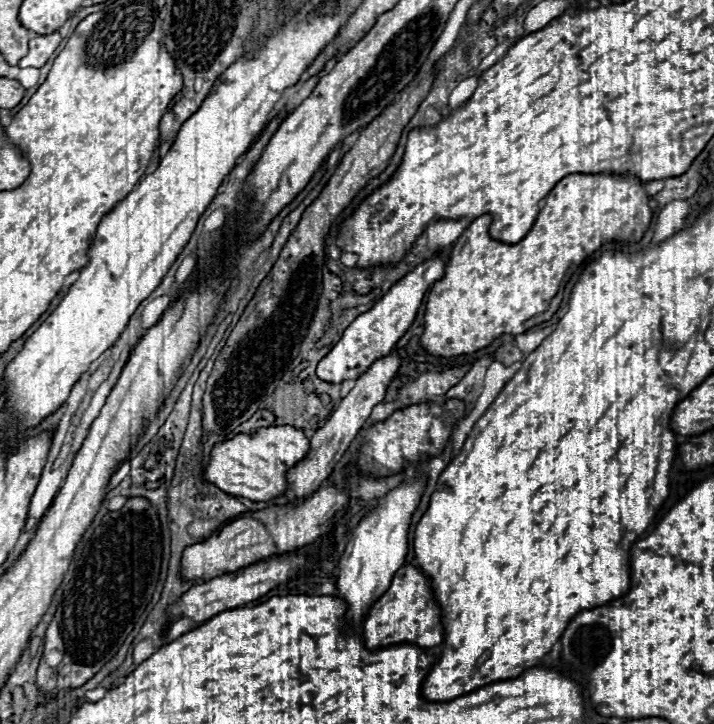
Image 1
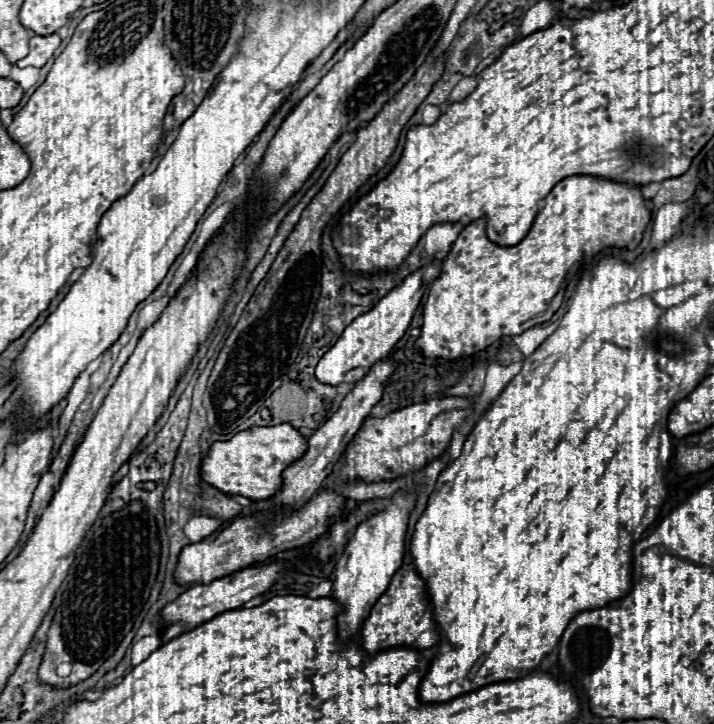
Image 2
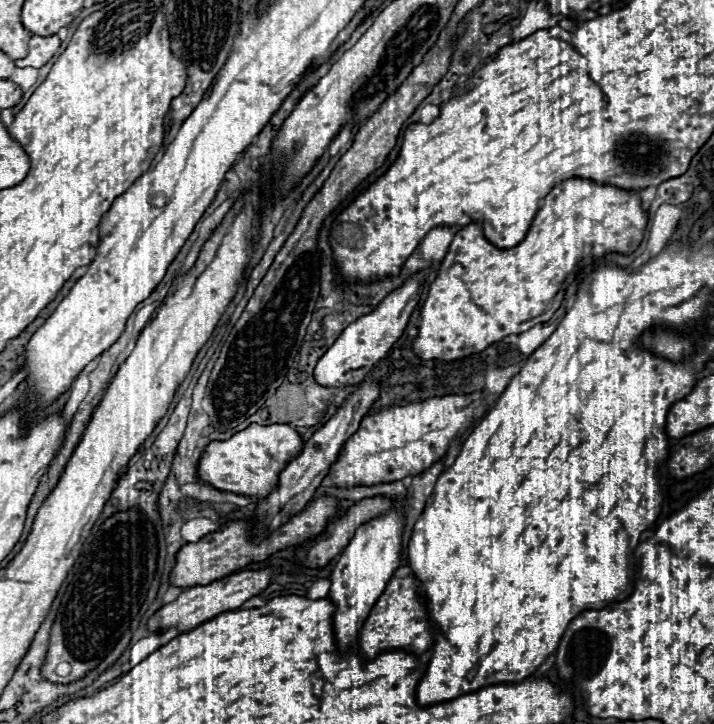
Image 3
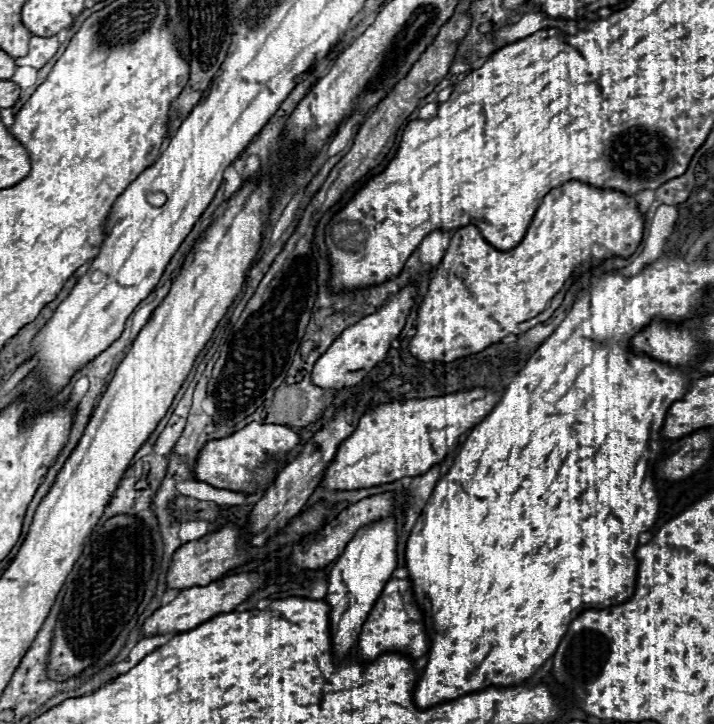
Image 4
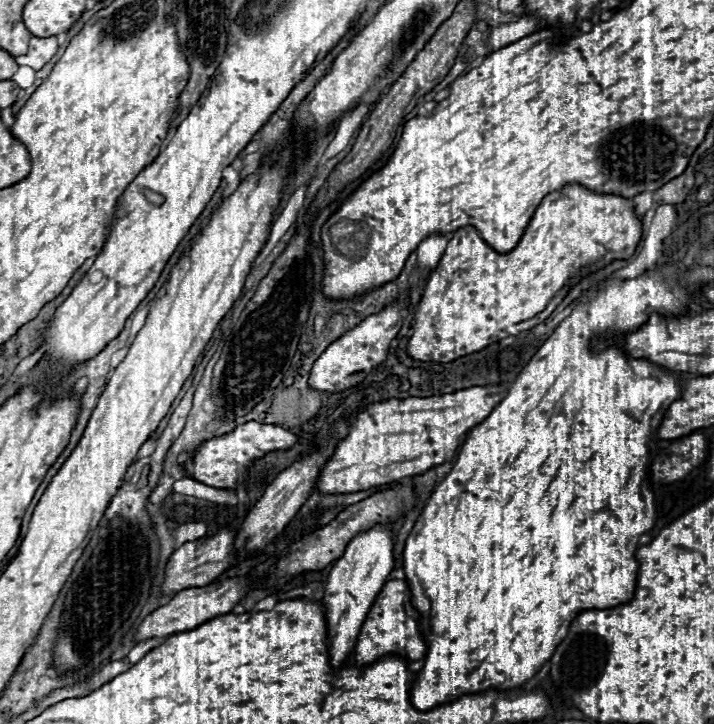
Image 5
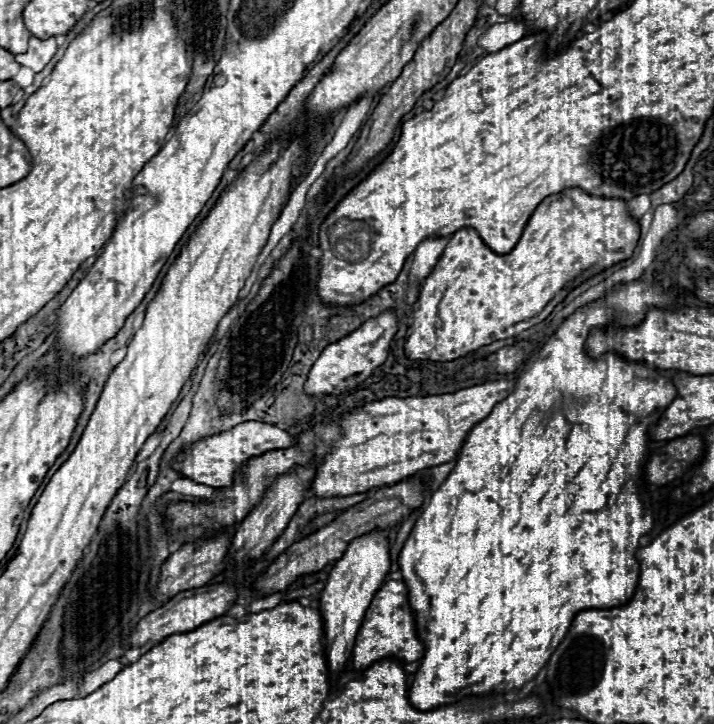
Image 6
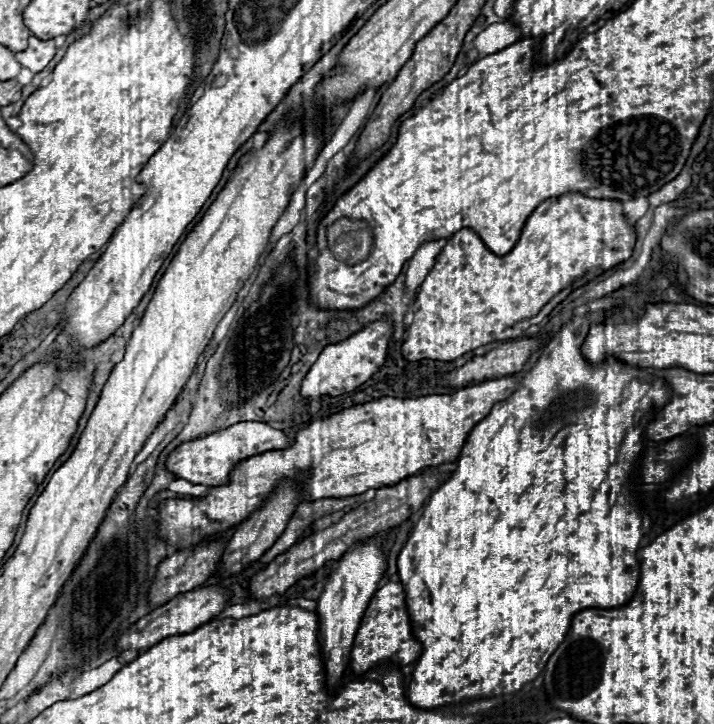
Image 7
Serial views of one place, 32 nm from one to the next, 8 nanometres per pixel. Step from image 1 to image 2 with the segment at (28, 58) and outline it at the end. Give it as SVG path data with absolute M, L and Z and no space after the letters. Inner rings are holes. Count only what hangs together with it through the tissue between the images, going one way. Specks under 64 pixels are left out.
M50 34L50 36L34 36L30 38L30 54L22 60L16 62L18 68L26 68L26 66L36 66L42 68L48 58L54 54L54 50L60 46L60 36L58 34Z

